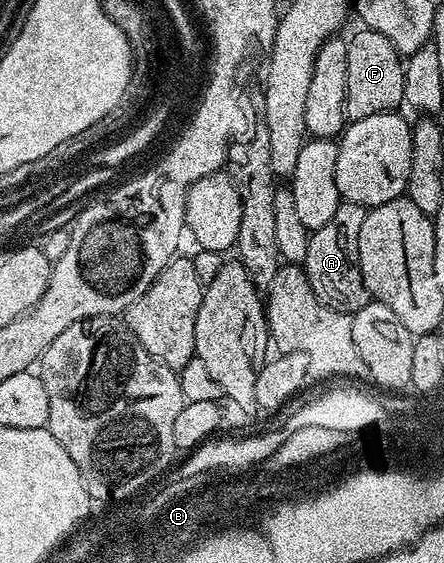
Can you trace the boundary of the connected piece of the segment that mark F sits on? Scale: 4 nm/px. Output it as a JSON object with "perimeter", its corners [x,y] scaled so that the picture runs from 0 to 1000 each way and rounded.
{"perimeter":[[[818,48],[779,71],[784,82],[784,149],[775,153],[775,195],[782,215],[829,210],[836,202],[885,199],[910,179],[910,107],[865,67],[865,60]]]}

